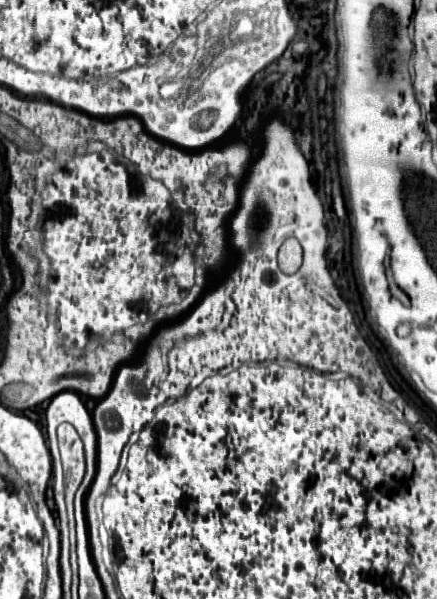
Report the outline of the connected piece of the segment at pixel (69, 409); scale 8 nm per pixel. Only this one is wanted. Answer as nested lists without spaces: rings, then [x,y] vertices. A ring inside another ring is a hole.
[[[62,392],[52,398],[48,410],[46,410],[46,438],[48,448],[56,446],[56,433],[58,439],[58,424],[68,422],[72,424],[82,438],[92,440],[92,448],[96,448],[96,432],[92,424],[92,416],[84,408],[80,396],[76,392]]]

